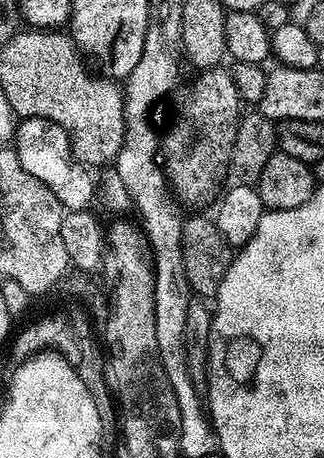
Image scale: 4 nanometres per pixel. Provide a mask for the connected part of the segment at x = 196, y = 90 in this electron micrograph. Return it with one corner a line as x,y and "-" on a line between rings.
222,66
209,67
198,72
192,83
183,87
183,92
175,99
175,112
171,115
171,132
161,139
161,159
165,164
165,175
169,180
170,190
179,199
184,199
191,209
203,209
206,203
214,204
228,182
227,170
229,157
233,149
235,131
241,118
241,100
237,85
233,85
230,70

